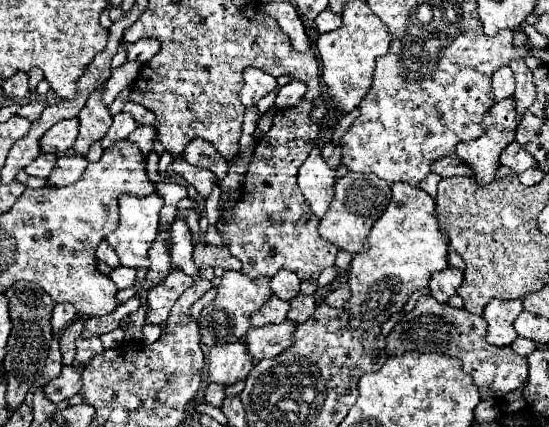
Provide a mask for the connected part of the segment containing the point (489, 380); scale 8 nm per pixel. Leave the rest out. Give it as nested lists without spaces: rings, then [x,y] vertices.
[[[420,296],[414,310],[404,314],[398,324],[392,328],[392,334],[386,340],[386,350],[390,356],[400,356],[404,352],[440,352],[446,356],[460,358],[464,370],[474,378],[474,384],[480,390],[482,400],[502,402],[506,394],[520,388],[528,380],[528,360],[514,354],[510,346],[496,348],[486,342],[486,320],[474,316],[468,310],[458,310],[452,306],[442,306],[432,296]]]

